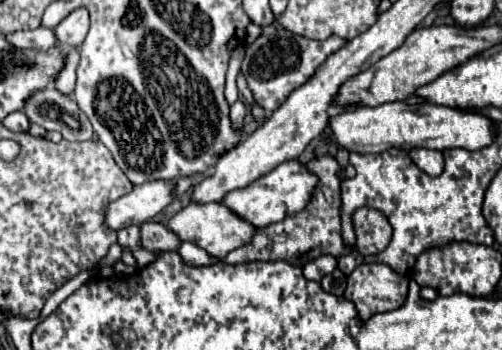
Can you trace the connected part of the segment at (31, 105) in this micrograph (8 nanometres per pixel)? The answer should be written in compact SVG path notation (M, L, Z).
M44 88L34 92L24 102L24 114L30 122L40 124L46 130L60 132L64 140L92 138L92 126L86 114L82 114L72 96L66 96L56 88Z

